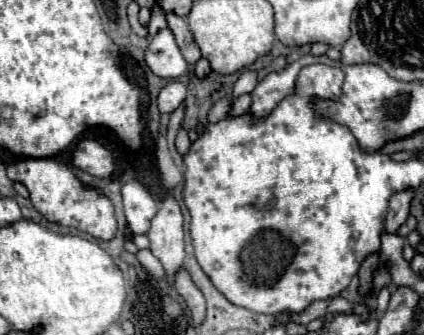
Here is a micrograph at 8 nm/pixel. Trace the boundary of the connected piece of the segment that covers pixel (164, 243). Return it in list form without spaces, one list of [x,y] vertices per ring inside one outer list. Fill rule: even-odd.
[[[167,190],[167,196],[161,200],[161,208],[151,220],[147,238],[151,242],[149,246],[151,252],[161,260],[167,272],[167,282],[173,282],[175,272],[183,266],[185,242],[183,242],[183,214],[171,190]]]

